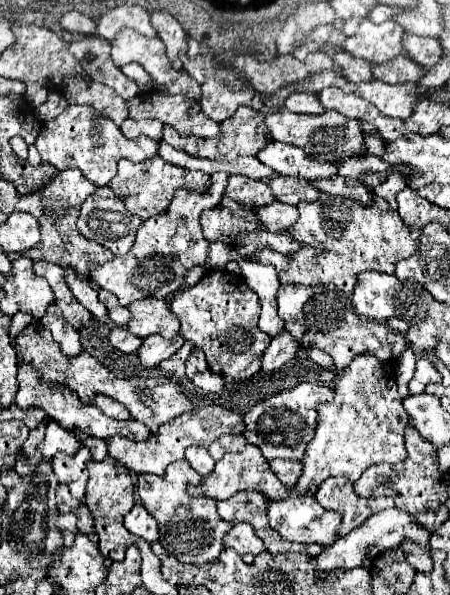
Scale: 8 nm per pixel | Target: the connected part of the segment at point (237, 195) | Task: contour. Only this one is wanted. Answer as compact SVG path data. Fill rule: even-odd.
M232 175L228 179L224 195L228 199L240 203L246 209L266 207L266 205L270 205L270 203L276 201L276 197L272 195L272 189L268 187L268 183L252 181L252 179L246 179L242 175Z

